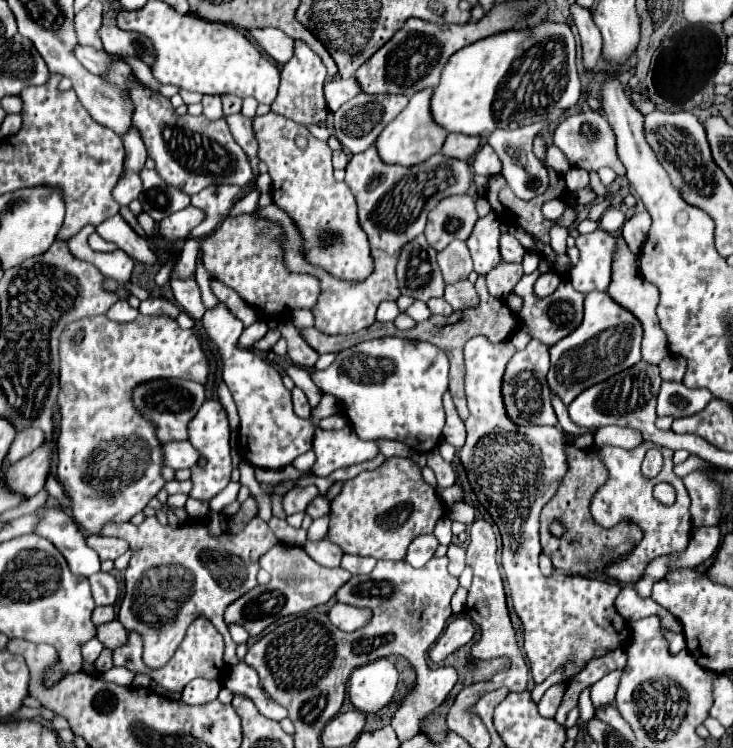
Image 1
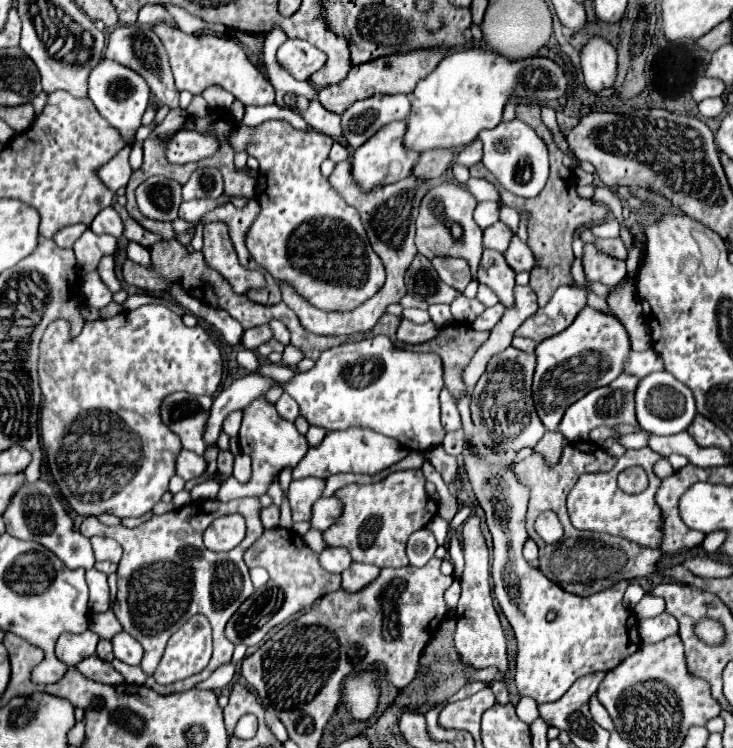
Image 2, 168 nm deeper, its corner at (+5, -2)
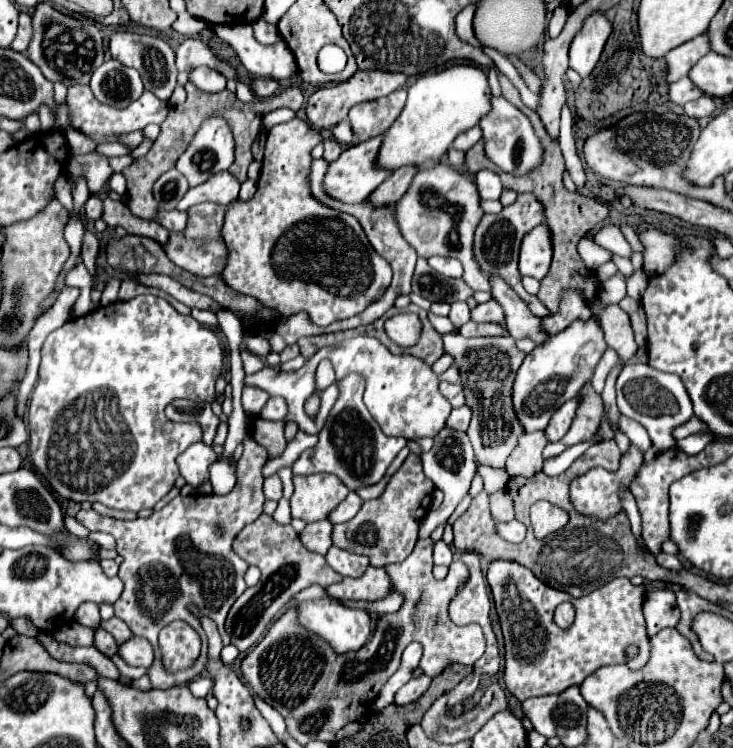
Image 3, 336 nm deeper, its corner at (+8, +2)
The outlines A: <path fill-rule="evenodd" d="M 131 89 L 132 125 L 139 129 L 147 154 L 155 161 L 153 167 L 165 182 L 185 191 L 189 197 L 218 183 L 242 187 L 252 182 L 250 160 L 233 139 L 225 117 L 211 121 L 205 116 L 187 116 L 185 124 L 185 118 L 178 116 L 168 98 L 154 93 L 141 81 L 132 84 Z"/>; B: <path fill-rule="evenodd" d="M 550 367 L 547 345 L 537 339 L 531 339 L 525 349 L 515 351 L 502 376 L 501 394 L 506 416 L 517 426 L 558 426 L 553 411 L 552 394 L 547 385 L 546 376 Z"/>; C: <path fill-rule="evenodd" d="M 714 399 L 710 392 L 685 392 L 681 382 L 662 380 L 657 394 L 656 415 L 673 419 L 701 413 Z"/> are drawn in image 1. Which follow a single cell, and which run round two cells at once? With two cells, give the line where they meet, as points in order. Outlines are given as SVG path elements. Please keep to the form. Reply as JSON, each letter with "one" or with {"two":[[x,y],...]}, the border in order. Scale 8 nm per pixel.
{"A":"one","B":"one","C":"one"}

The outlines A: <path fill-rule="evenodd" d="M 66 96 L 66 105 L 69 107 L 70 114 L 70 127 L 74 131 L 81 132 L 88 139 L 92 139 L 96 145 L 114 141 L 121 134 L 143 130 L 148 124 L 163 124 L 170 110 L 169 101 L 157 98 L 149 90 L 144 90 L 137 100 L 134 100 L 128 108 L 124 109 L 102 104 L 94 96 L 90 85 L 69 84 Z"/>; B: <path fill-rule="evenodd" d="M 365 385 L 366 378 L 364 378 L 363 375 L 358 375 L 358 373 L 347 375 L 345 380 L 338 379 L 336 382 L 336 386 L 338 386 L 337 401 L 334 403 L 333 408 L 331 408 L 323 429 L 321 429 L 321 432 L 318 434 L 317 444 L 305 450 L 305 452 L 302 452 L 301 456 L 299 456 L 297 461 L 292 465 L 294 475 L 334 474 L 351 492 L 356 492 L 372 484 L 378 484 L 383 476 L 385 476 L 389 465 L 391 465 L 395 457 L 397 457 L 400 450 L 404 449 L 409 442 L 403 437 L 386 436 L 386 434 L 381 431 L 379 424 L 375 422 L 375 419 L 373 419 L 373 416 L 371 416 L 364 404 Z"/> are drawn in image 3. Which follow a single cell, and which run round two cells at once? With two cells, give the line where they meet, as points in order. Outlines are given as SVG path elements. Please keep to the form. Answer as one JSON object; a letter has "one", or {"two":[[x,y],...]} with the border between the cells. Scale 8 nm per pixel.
{"A":"one","B":"one"}

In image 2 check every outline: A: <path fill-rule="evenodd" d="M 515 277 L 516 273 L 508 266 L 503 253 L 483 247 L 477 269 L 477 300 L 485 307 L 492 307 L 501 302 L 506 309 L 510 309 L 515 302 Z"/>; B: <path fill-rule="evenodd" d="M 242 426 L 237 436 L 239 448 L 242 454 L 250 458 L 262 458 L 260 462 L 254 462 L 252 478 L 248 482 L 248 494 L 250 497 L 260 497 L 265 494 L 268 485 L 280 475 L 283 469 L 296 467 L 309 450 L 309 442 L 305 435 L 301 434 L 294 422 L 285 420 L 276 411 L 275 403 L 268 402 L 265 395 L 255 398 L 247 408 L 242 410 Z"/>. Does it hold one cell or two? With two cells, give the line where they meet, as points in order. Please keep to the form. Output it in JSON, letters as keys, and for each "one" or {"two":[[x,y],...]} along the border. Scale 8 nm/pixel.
{"A":{"two":[[479,284],[484,283],[497,296],[499,301]]},"B":"one"}

